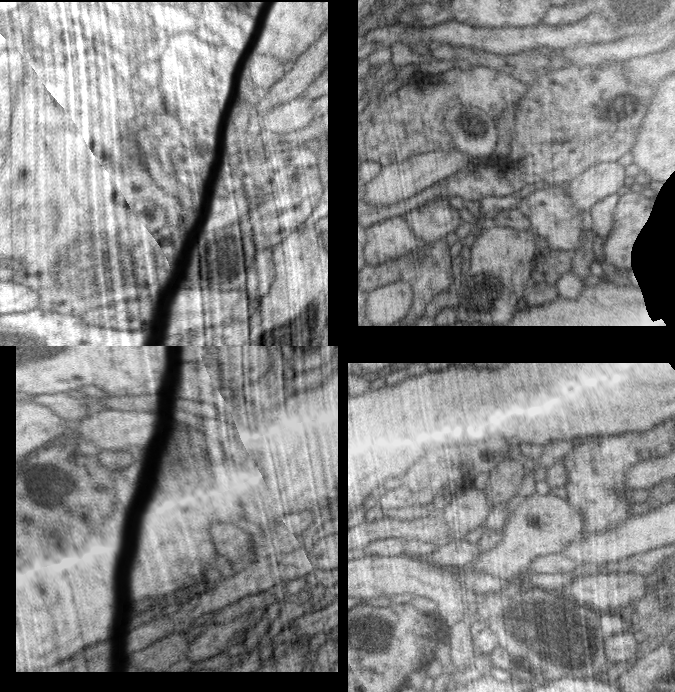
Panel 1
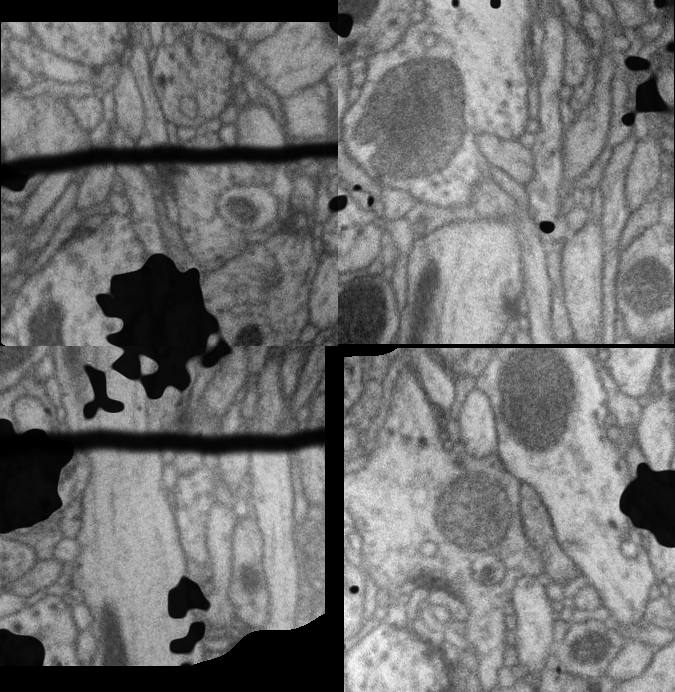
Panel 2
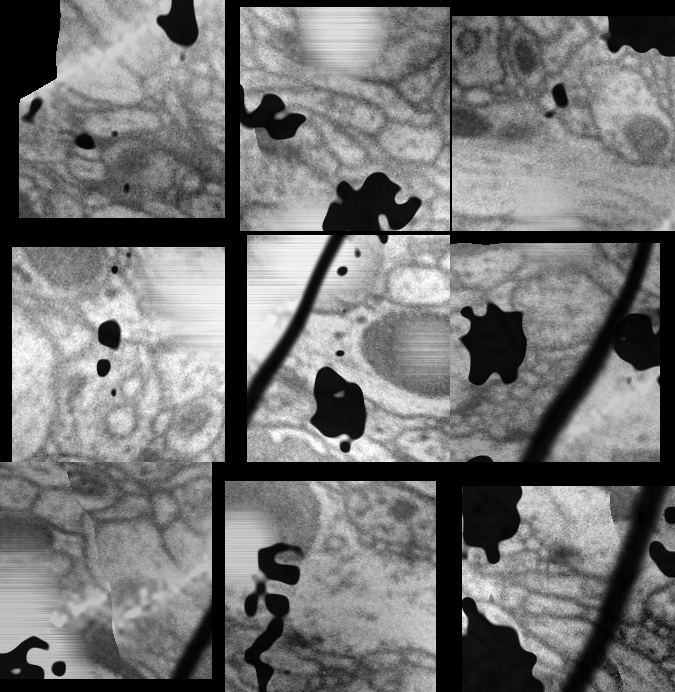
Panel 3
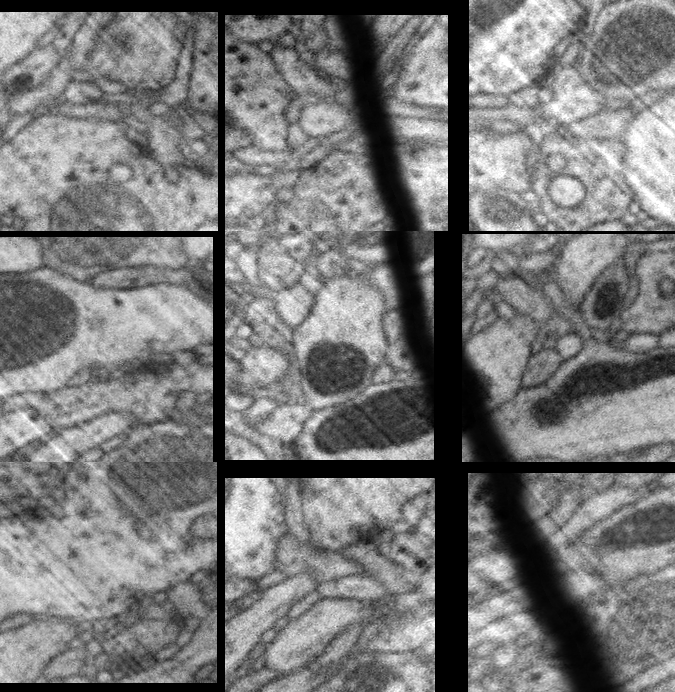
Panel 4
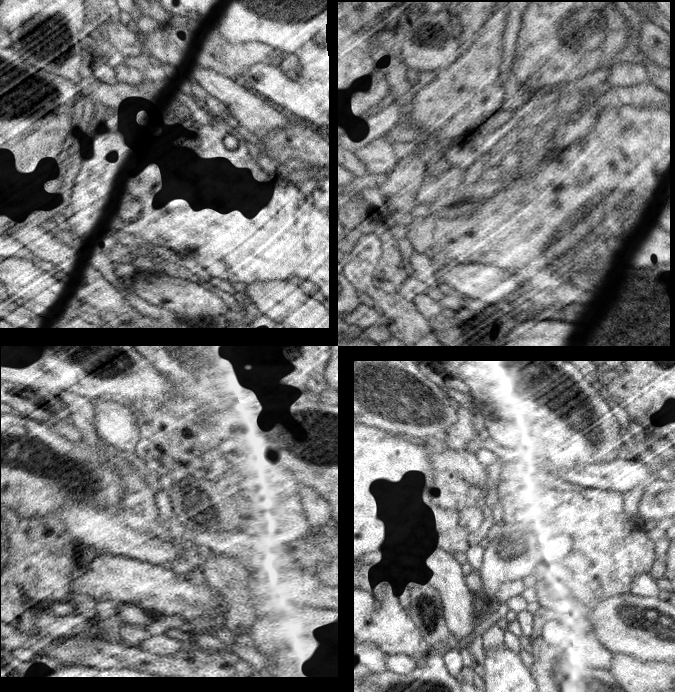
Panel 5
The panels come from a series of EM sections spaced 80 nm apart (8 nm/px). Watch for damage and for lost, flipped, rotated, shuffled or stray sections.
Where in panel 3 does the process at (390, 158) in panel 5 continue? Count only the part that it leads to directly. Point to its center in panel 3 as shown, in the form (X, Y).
(421, 145)

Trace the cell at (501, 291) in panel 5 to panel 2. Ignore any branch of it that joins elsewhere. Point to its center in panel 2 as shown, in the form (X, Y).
(536, 611)

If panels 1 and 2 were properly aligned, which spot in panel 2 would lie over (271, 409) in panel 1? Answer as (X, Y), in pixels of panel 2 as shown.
(412, 250)

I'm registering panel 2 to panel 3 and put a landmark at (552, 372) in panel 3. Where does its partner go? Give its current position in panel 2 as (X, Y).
(389, 603)

